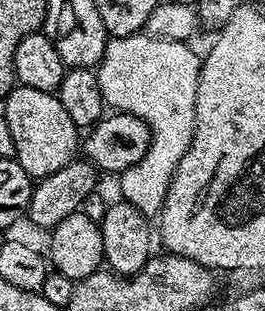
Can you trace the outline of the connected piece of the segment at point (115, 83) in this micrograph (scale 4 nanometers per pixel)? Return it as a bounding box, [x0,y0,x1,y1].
[96,33,202,217]

